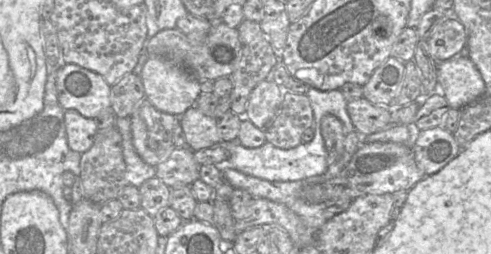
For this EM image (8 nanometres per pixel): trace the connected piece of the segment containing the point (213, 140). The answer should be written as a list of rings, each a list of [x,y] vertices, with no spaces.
[[[196,107],[186,110],[179,117],[179,123],[187,146],[193,151],[211,148],[223,141],[217,126],[217,119],[205,115]]]

